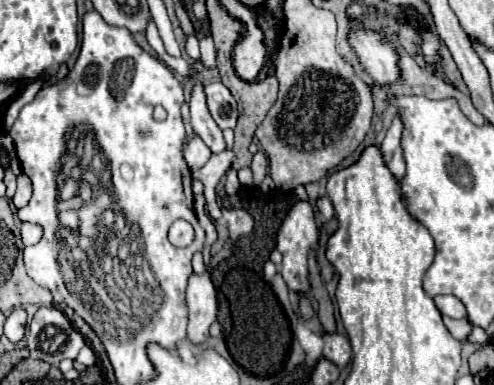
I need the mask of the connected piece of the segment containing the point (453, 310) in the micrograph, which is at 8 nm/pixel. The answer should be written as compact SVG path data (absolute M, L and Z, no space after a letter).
M436 296L434 302L436 302L436 308L440 310L442 316L450 316L450 318L464 318L466 316L466 308L456 296Z

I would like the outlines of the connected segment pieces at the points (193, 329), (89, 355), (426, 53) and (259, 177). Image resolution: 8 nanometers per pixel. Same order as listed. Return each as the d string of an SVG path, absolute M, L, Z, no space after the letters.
M206 266L206 270L202 274L190 274L188 278L188 288L186 288L186 306L188 306L188 316L190 316L190 322L188 322L188 338L194 342L194 344L200 344L208 338L208 328L210 324L216 320L216 314L218 314L218 298L216 298L216 288L212 284L212 278L210 278L210 270Z
M85 346L80 350L76 361L88 367L95 365L98 362L98 358L91 347Z
M426 30L426 32L422 32L422 40L424 40L424 44L422 44L422 56L424 56L424 62L436 64L436 62L440 60L436 36L434 36L430 30Z
M256 152L254 154L254 160L252 160L250 168L252 168L252 176L254 176L254 186L260 186L264 176L268 174L268 162L266 162L264 152Z

